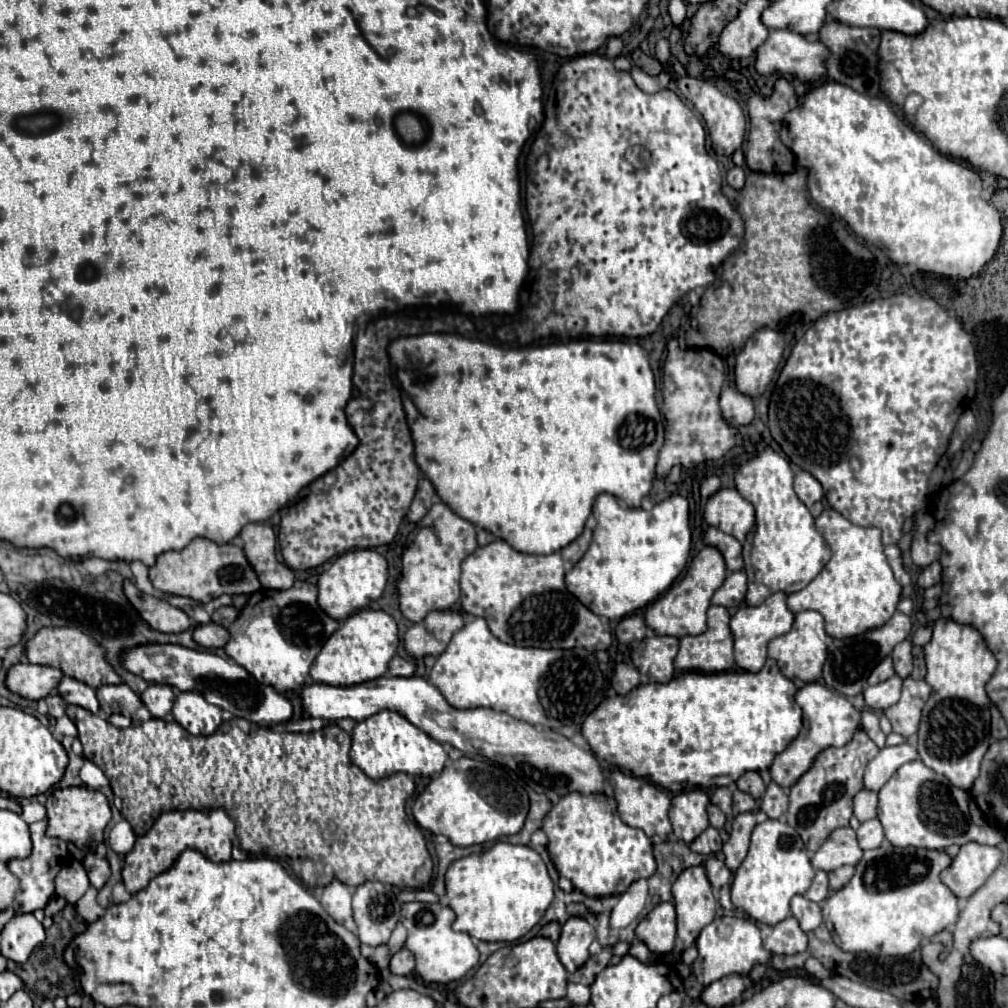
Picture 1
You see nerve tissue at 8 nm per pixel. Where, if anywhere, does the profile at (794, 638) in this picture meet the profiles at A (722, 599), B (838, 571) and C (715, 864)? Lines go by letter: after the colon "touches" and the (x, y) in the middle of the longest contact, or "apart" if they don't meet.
A: apart
B: touches (821, 616)
C: apart

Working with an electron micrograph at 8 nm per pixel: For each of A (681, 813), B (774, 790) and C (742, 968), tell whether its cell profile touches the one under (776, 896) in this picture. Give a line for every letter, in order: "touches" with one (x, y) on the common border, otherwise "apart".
A: apart
B: touches (773, 818)
C: touches (755, 921)

